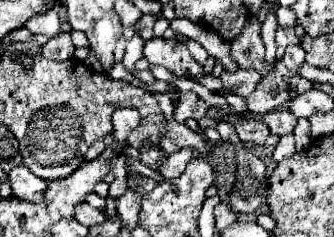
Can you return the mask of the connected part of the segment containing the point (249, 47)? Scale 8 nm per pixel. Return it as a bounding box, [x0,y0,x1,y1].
[231,17,273,75]

